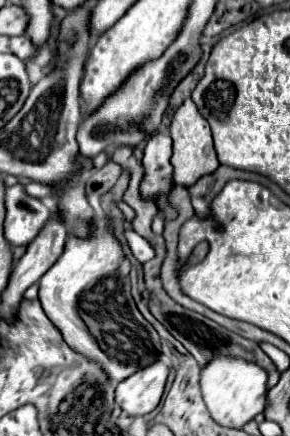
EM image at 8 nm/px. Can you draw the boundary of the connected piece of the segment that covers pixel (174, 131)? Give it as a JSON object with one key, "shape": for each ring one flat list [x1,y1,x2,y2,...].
{"shape":[[187,98,177,112,171,118,171,138,173,138,173,184,181,184,181,186,189,186,193,184,193,180,217,170,217,154,213,150,213,138,211,138,211,130,209,130,209,122,201,116,201,112,197,110,197,106,193,104,191,98]]}

